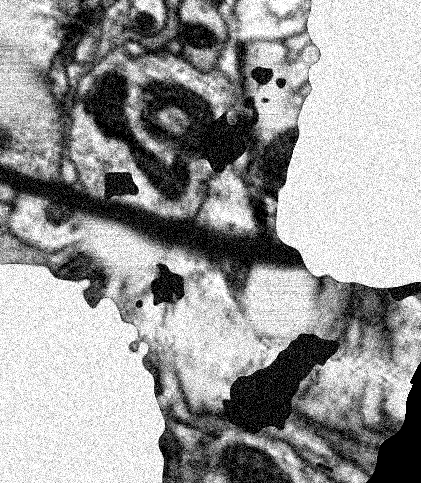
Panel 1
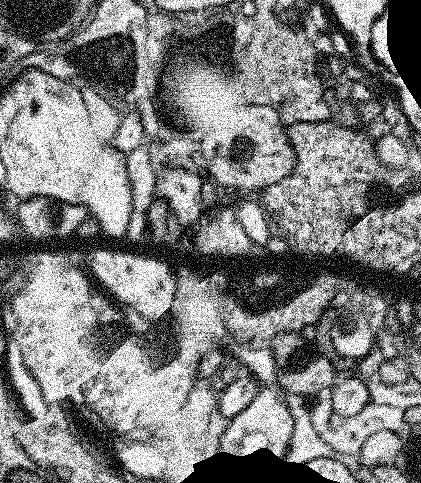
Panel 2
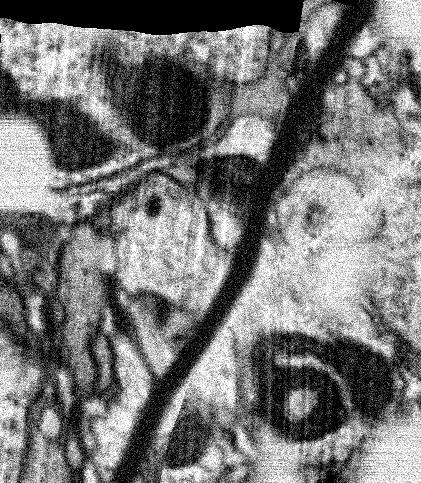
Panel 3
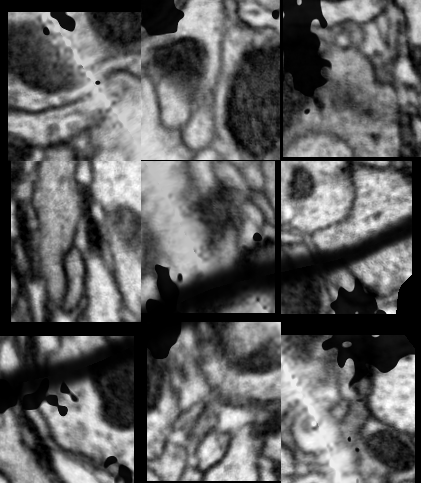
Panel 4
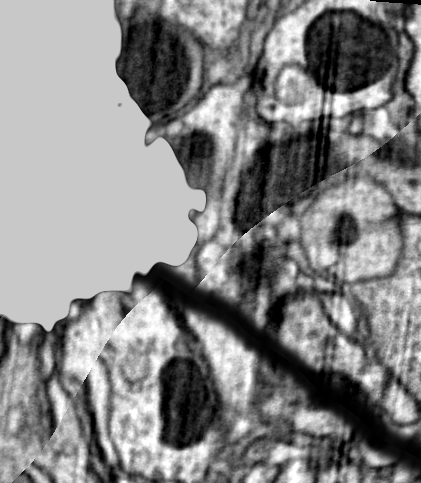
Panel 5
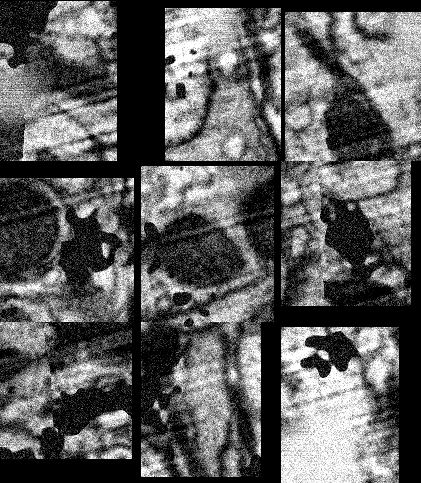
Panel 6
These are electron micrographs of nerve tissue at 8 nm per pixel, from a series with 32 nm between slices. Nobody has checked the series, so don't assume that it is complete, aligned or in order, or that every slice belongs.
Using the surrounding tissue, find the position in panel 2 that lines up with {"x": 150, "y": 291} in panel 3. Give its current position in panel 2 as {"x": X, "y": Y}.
{"x": 43, "y": 196}

